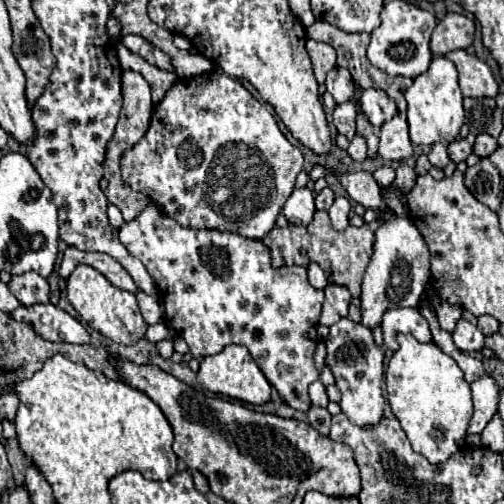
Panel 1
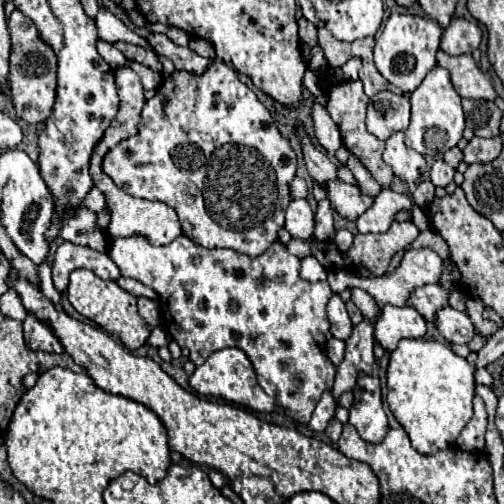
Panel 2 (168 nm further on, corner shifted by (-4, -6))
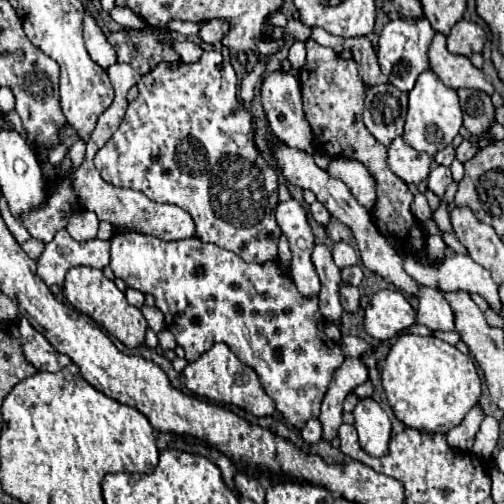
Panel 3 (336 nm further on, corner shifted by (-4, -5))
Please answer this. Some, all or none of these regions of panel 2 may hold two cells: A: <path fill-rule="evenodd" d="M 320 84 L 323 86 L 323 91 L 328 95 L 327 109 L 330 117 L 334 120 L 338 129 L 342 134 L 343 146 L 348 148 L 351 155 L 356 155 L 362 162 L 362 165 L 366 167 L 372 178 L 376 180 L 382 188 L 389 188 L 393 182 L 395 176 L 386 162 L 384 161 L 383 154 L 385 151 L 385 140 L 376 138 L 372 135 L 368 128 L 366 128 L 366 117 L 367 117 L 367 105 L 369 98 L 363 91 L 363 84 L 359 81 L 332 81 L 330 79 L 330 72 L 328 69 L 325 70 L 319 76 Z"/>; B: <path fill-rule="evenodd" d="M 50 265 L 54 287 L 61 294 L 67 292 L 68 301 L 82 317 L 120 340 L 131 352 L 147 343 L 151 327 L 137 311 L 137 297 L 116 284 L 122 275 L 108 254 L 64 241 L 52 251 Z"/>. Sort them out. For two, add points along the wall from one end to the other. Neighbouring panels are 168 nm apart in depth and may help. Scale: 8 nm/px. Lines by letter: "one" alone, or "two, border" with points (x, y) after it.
A: one
B: two, border (114, 282), (101, 278), (93, 270), (80, 267), (76, 268), (69, 275), (66, 290)

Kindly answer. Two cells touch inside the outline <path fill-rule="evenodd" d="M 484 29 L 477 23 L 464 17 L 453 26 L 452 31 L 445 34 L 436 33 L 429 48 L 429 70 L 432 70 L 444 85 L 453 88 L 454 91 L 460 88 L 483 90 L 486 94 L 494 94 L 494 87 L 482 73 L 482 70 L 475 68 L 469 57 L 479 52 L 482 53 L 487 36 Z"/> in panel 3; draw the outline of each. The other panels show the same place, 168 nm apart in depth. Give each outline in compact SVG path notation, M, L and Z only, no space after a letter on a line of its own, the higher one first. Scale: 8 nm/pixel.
M464 17L447 34L447 48L452 54L471 57L477 52L482 53L486 35L480 25Z
M436 33L429 48L429 70L432 70L444 85L453 88L483 90L494 94L494 87L482 73L475 68L469 57L452 54L447 48L447 35Z

